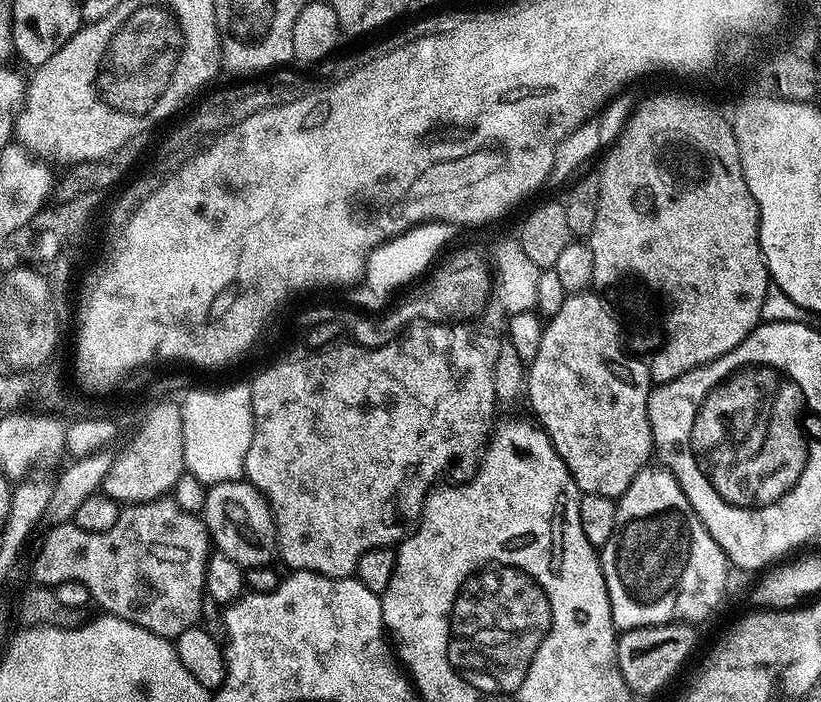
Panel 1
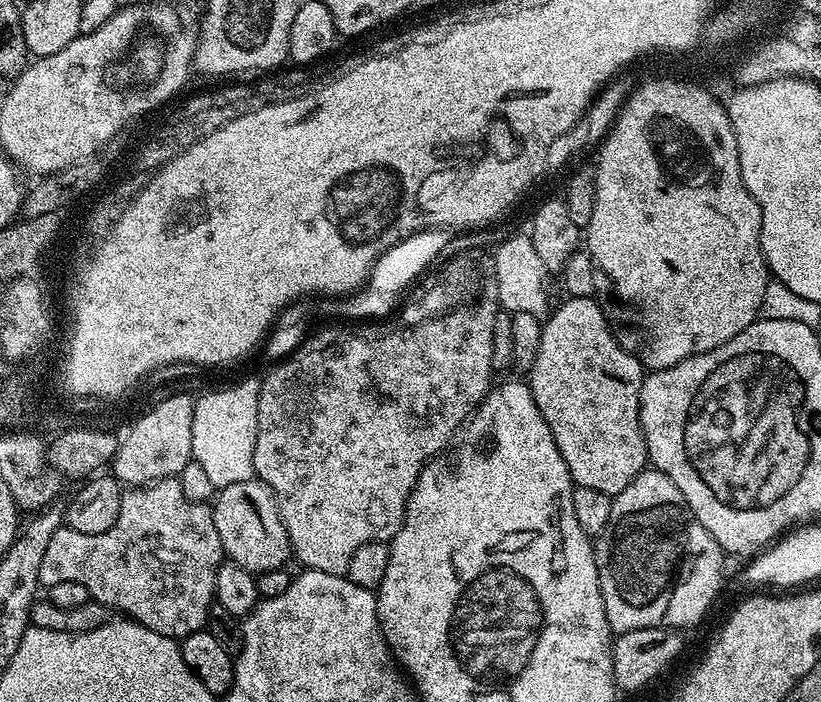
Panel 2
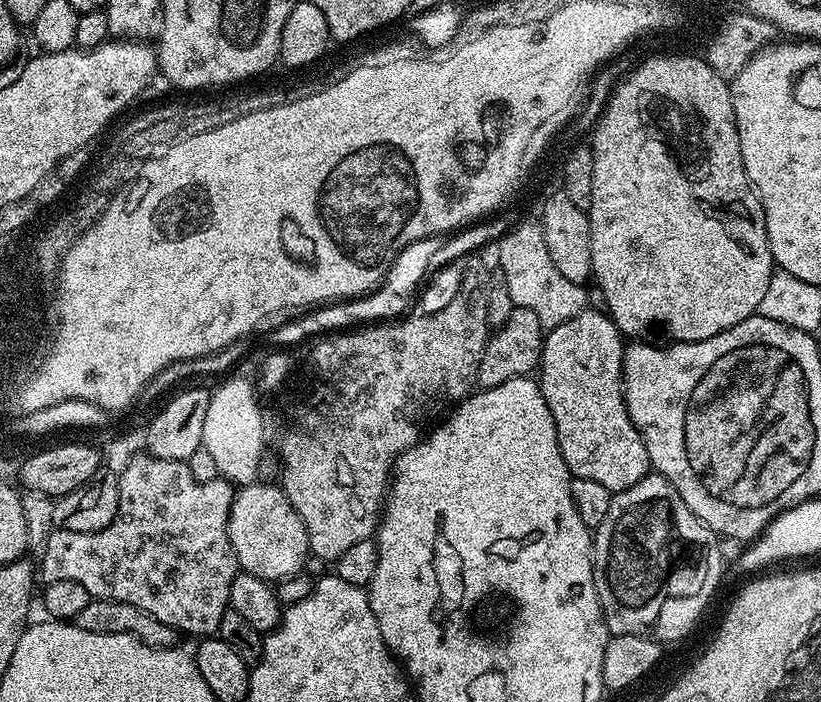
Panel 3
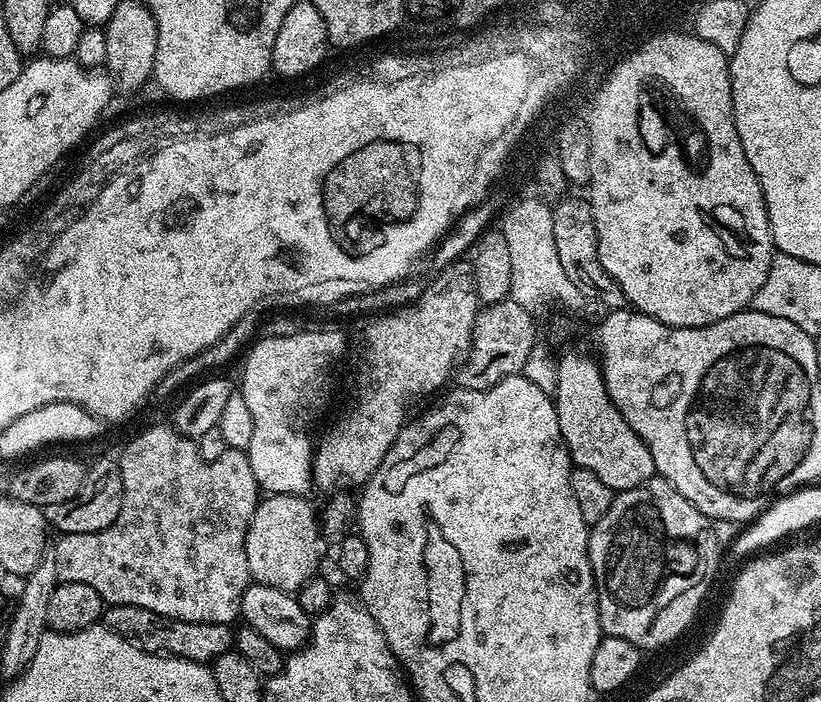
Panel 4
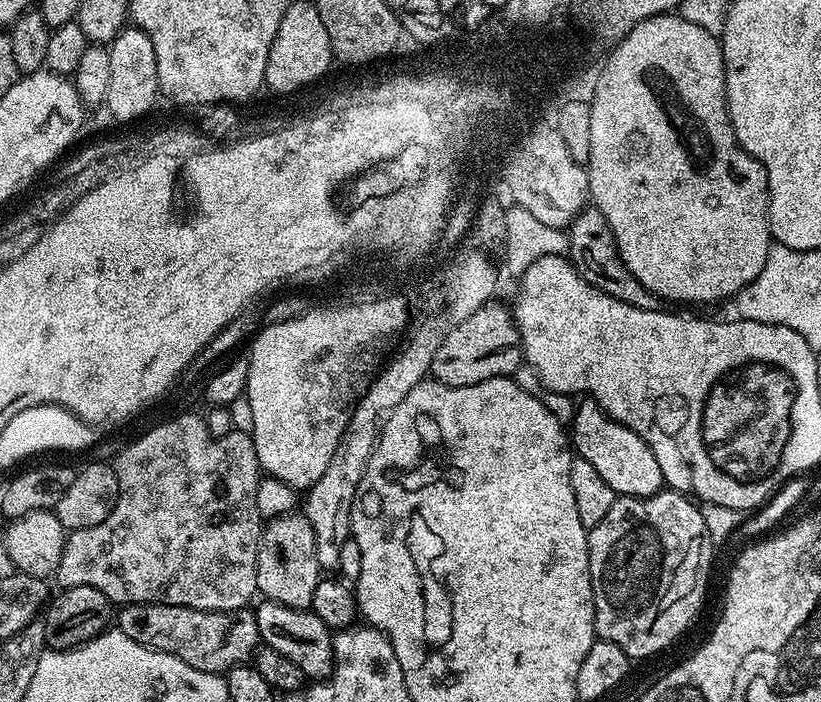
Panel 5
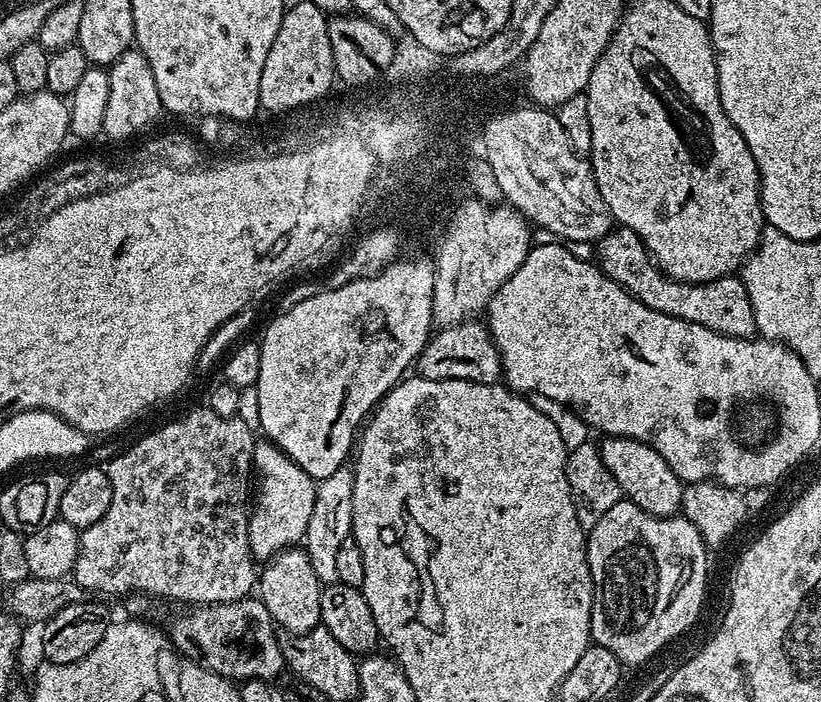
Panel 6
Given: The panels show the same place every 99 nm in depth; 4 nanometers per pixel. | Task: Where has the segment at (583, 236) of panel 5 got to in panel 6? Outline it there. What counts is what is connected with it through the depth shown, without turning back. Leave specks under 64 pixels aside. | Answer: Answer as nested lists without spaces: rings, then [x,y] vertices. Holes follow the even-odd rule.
[[[619,226],[613,227],[597,240],[594,249],[594,260],[598,267],[638,302],[650,306],[650,310],[658,310],[662,314],[677,316],[698,326],[706,326],[723,336],[752,338],[757,335],[750,300],[739,275],[723,276],[705,284],[687,284],[670,278],[652,261],[652,255],[646,251],[634,230]]]

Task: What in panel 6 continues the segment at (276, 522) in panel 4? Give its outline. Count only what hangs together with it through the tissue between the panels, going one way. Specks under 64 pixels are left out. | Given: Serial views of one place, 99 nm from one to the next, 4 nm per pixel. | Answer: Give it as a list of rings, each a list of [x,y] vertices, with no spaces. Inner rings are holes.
[[[303,547],[284,548],[259,569],[258,598],[270,610],[270,618],[277,629],[297,636],[321,627],[322,598],[320,579],[310,566],[310,558]]]

